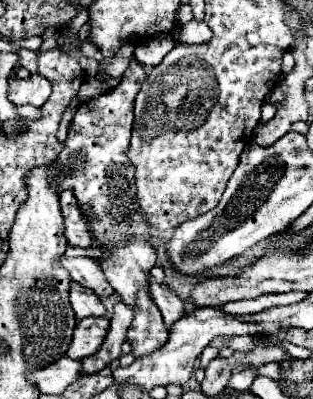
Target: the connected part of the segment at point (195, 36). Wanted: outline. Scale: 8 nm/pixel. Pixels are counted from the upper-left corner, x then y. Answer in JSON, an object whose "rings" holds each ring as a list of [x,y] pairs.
{"rings":[[[192,20],[184,26],[178,26],[178,30],[180,30],[178,42],[182,44],[202,44],[212,38],[212,30],[208,28],[206,22],[200,22],[200,20]]]}

